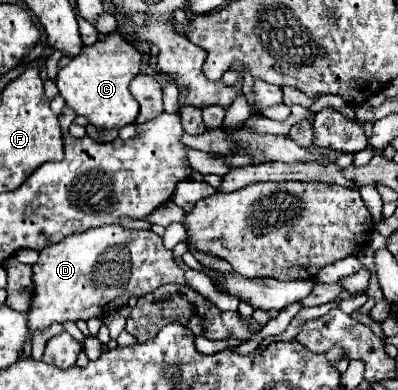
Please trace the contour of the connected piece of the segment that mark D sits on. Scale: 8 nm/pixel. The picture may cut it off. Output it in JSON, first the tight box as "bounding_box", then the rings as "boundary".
{"bounding_box":[28,224,184,330],"boundary":[[[104,224],[90,228],[82,234],[66,236],[58,244],[50,244],[40,252],[38,262],[34,268],[34,308],[30,308],[28,324],[30,330],[46,328],[54,322],[66,322],[66,320],[88,320],[90,316],[108,316],[112,310],[122,308],[128,304],[130,296],[144,296],[148,292],[154,292],[158,286],[174,282],[182,284],[184,272],[176,266],[172,252],[164,248],[162,238],[156,236],[152,230],[128,230],[116,224]]]}

